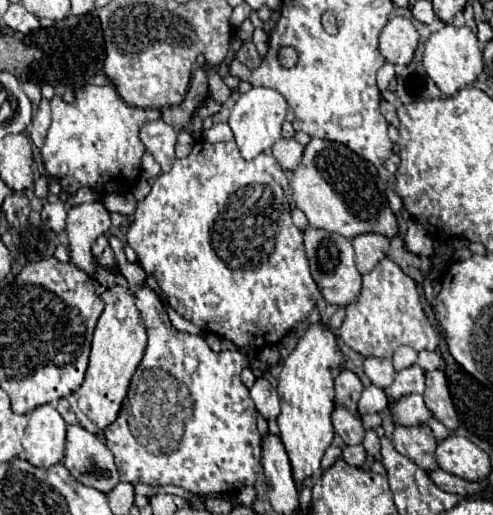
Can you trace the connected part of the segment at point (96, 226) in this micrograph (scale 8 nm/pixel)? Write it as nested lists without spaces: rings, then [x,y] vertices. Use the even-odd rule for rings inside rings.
[[[81,203],[69,209],[67,235],[69,235],[69,255],[71,265],[83,269],[87,275],[95,275],[95,257],[91,247],[99,235],[109,231],[111,219],[109,211],[99,203]]]

